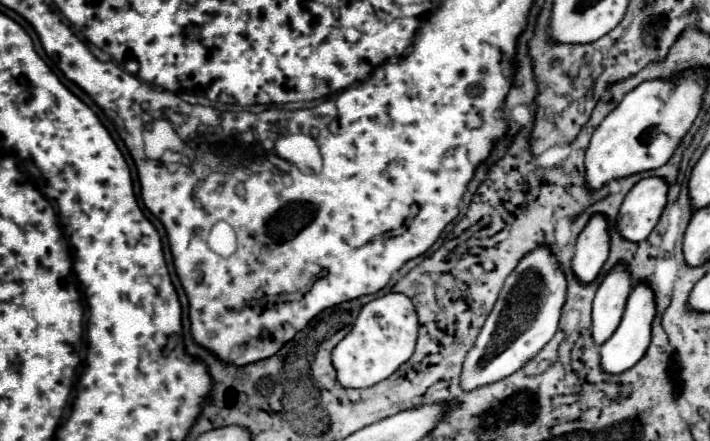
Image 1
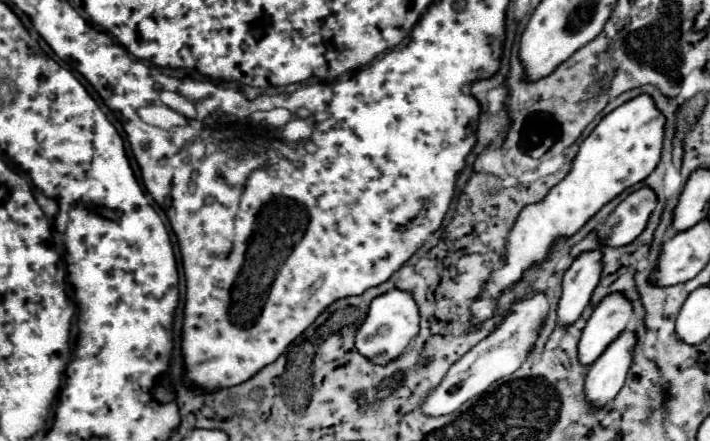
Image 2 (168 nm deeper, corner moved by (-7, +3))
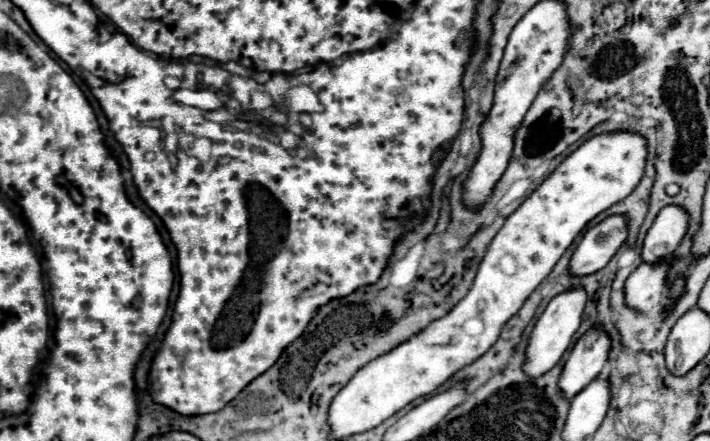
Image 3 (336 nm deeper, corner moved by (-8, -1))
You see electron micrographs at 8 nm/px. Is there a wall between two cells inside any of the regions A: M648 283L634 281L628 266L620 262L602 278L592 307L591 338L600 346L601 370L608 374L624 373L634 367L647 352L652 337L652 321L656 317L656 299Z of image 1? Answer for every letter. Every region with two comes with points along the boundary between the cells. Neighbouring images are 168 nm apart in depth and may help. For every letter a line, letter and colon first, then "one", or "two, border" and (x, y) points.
A: two, border (634, 281), (617, 327), (606, 340), (598, 345)

